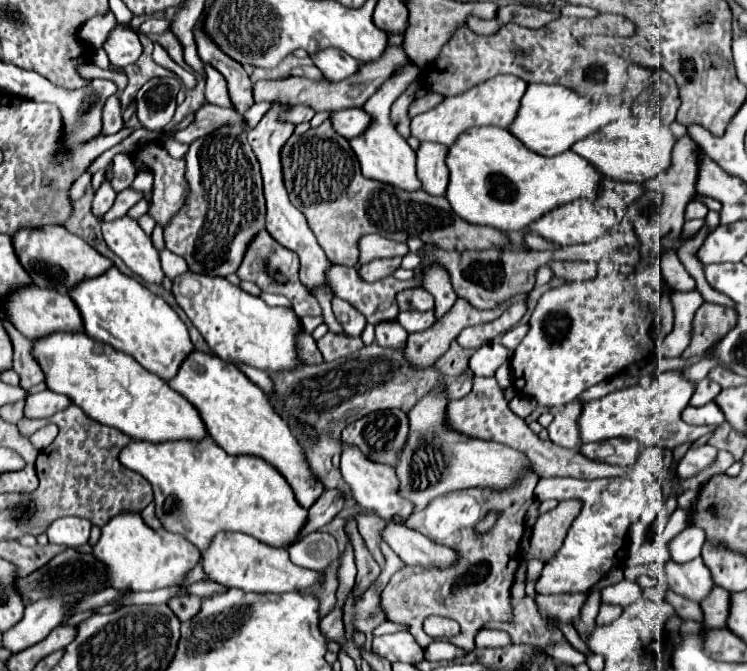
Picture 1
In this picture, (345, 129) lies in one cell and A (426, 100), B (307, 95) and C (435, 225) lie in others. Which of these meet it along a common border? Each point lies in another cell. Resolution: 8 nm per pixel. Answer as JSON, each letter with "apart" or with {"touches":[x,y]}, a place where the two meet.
{"A":"apart","B":{"touches":[346,108]},"C":{"touches":[336,131]}}

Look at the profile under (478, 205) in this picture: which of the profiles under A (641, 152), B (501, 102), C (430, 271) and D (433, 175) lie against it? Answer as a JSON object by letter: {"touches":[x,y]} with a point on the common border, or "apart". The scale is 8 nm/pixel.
{"A":{"touches":[588,161]},"B":{"touches":[478,126]},"C":"apart","D":{"touches":[447,169]}}

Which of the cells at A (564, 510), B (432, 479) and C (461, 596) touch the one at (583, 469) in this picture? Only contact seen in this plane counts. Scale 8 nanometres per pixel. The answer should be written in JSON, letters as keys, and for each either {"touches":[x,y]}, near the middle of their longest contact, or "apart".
{"A":"apart","B":{"touches":[484,439]},"C":{"touches":[535,472]}}

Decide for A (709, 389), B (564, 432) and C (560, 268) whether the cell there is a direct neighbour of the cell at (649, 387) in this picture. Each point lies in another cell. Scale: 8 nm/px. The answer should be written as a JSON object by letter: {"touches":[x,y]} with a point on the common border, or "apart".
{"A":{"touches":[693,393]},"B":{"touches":[579,424]},"C":"apart"}

